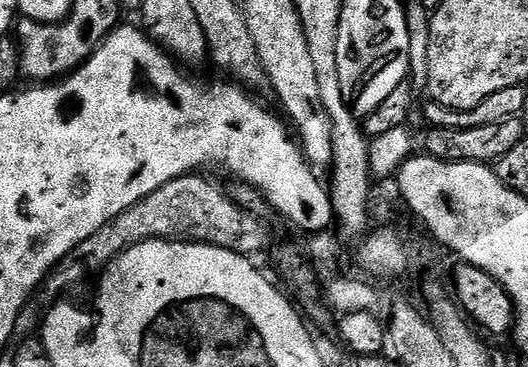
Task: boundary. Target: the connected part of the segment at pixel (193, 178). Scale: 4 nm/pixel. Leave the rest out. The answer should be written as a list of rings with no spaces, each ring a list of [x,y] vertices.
[[[189,174],[174,178],[174,182],[166,182],[166,186],[154,190],[154,194],[142,198],[142,202],[134,202],[130,210],[122,210],[122,214],[118,214],[118,218],[114,218],[102,231],[90,234],[86,242],[74,246],[74,250],[70,250],[70,254],[63,256],[51,275],[47,277],[46,289],[48,288],[50,295],[56,296],[52,298],[63,297],[60,296],[63,292],[86,283],[91,276],[99,277],[115,257],[122,255],[126,249],[147,240],[187,240],[197,244],[213,244],[249,258],[255,257],[255,252],[262,251],[268,244],[267,226],[260,221],[261,217],[257,213],[246,212],[239,208],[225,189],[223,192],[214,181],[207,180],[204,176],[207,175]]]

